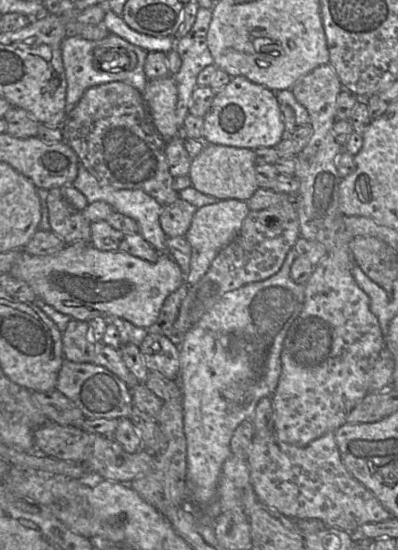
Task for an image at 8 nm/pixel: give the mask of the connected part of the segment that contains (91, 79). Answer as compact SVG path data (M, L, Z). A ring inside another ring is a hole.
M109 33L105 38L100 40L89 40L77 36L66 37L61 43L61 52L63 66L65 69L65 76L67 80L65 106L66 116L76 106L85 91L90 87L107 82L122 81L132 85L141 93L143 93L145 89L148 79L145 75L144 66L148 52L142 49L141 47L131 44L130 42L116 34ZM98 48L124 48L127 50L134 51L138 59L137 65L132 70L114 70L110 69L109 65L107 64L102 64L101 67L99 67L97 66L95 52Z

